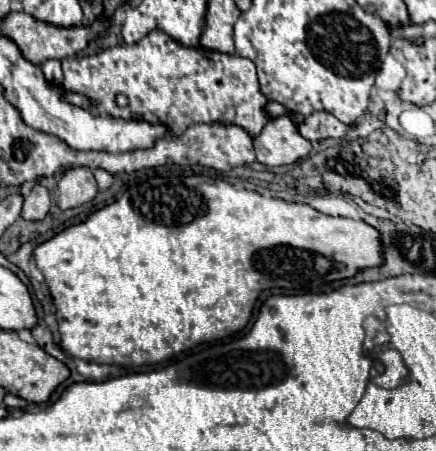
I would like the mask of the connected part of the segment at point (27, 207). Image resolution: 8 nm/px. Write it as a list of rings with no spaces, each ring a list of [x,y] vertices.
[[[36,183],[30,191],[30,195],[24,199],[24,207],[22,207],[22,217],[28,221],[42,221],[48,211],[50,211],[52,199],[50,199],[50,191]]]

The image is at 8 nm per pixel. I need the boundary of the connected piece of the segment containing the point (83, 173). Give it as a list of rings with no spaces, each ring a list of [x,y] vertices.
[[[88,167],[68,169],[58,183],[58,207],[74,209],[84,203],[90,203],[98,193],[96,179]]]

